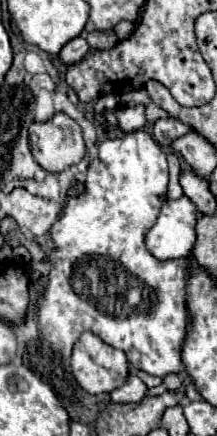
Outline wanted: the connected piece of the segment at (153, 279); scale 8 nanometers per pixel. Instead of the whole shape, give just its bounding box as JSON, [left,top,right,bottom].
[38,130,190,378]

